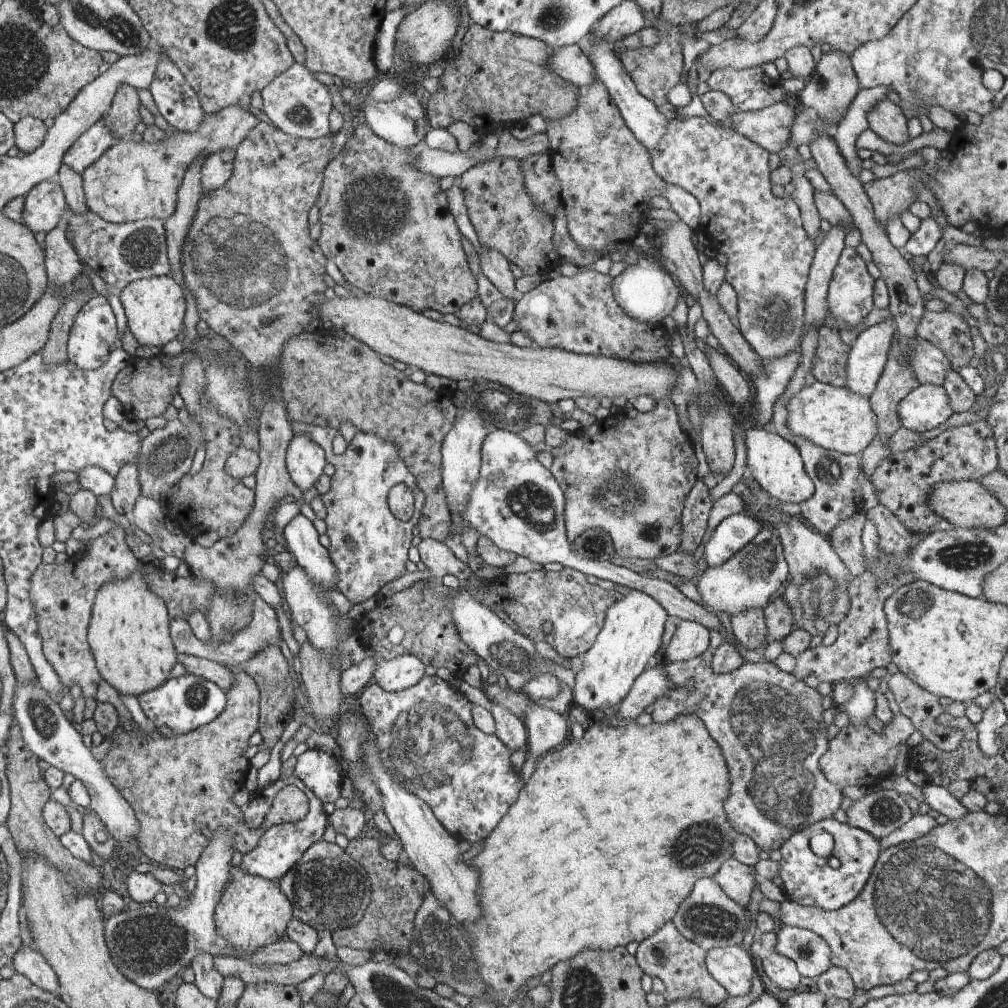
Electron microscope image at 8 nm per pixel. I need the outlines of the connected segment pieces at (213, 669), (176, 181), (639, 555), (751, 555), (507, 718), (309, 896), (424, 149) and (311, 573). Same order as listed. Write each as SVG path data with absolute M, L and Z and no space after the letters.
M180 655L180 663L184 665L187 672L191 675L204 677L209 681L215 682L225 692L235 681L233 672L230 668L221 665L219 662L203 659L194 655Z
M230 105L219 110L218 113L205 116L200 128L193 133L174 130L168 132L163 141L152 144L144 140L135 142L130 138L124 138L114 144L98 161L82 172L83 191L85 192L87 207L90 211L94 211L111 223L129 223L146 217L160 220L167 219L175 212L179 198L179 186L183 184L188 165L191 165L191 162L195 161L195 158L200 155L207 158L208 155L223 148L236 149L247 138L247 134L262 120L261 114L251 108L245 109L240 105Z
M660 399L653 410L642 413L635 408L628 407L626 410L614 409L606 419L596 421L595 424L587 427L581 427L572 436L559 447L551 450L553 456L552 466L549 468L556 478L560 478L560 482L564 482L563 490L568 490L568 530L567 534L572 534L572 540L576 540L585 530L599 528L605 530L612 539L614 552L619 558L637 558L637 559L657 559L666 555L675 553L680 550L683 542L683 524L682 514L686 506L686 500L696 482L696 468L698 468L698 460L694 456L694 448L690 438L682 432L680 422L678 422L678 414L676 414L676 405L673 400Z
M766 525L752 542L733 554L721 566L706 567L697 576L694 585L700 593L698 604L708 608L710 612L724 612L730 617L748 609L764 610L770 604L770 596L787 582L788 573L781 538L774 528Z
M491 699L489 700L492 703L492 718L495 720L495 735L504 743L504 746L507 746L512 752L514 752L514 750L524 750L528 752L527 730L525 729L524 722L512 711L500 706L499 703L494 703Z
M325 841L315 842L303 854L302 860L280 879L278 886L280 886L280 890L284 890L284 894L288 894L288 898L292 898L292 906L296 906L294 918L308 923L318 932L328 929L331 933L358 923L363 918L375 891L370 873L366 868L336 843Z
M490 136L480 142L479 148L466 152L456 151L449 153L438 149L433 149L422 139L416 146L418 150L417 162L412 166L423 173L431 174L436 178L442 177L461 177L470 167L476 163L483 163L496 156L499 152L498 137Z
M301 513L288 522L282 532L285 546L294 554L298 566L316 583L325 589L336 589L339 582L336 565L329 550L318 541L319 534L312 521Z

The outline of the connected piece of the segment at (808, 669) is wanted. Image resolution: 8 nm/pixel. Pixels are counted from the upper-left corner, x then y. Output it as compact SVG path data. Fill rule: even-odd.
M864 571L850 578L847 591L850 597L850 608L839 625L839 635L831 645L818 645L808 648L796 658L794 674L801 681L809 674L815 674L819 682L828 681L834 685L841 681L866 681L873 683L870 672L874 668L888 666L892 662L889 645L889 628L884 603L887 598L902 585L916 580L916 572L900 571L883 583L879 583L872 571Z

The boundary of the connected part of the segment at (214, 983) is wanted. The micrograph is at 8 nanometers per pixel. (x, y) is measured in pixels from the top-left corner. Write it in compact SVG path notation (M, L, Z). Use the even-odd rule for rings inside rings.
M200 951L191 963L195 974L195 985L208 998L218 1000L225 978L214 968L213 956L210 953Z

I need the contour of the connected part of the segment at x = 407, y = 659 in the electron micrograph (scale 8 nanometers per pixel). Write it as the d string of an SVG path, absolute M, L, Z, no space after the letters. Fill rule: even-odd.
M373 648L368 652L375 660L373 682L379 683L384 690L396 692L406 690L422 681L426 664L417 656L407 654L398 658L385 659L374 654Z

